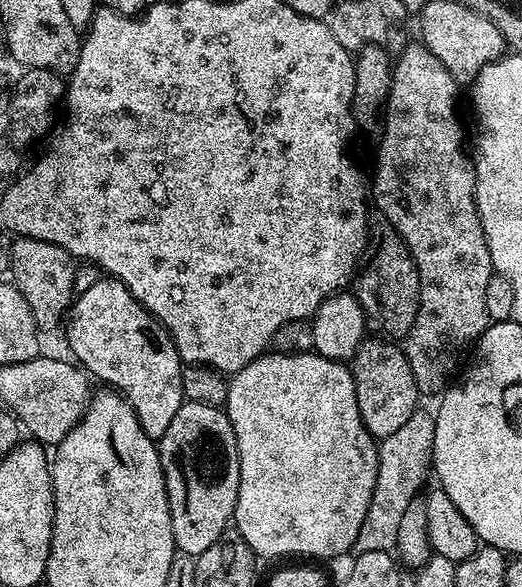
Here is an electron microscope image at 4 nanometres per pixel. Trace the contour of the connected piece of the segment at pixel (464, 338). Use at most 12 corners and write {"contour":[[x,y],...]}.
{"contour":[[393,62],[372,201],[418,268],[404,352],[441,395],[495,276],[460,86]]}

